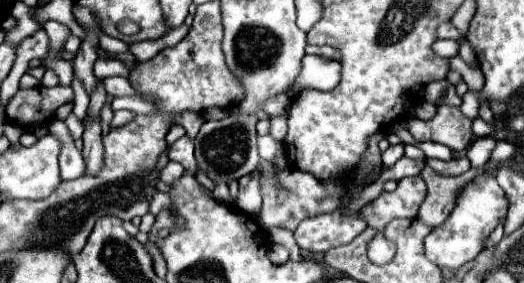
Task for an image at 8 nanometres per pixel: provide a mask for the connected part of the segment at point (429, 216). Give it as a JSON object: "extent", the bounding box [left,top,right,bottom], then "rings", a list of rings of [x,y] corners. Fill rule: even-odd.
{"extent":[416,164,482,228],"rings":[[[426,164],[424,170],[420,172],[420,176],[428,184],[428,196],[426,196],[424,204],[420,206],[420,212],[418,212],[416,220],[420,220],[422,224],[426,224],[430,228],[440,226],[450,216],[450,212],[452,212],[452,208],[456,204],[456,192],[458,192],[458,188],[466,186],[468,182],[472,182],[480,174],[482,174],[482,168],[480,170],[470,168],[468,172],[464,172],[460,176],[448,178],[448,176],[436,174]]]}

